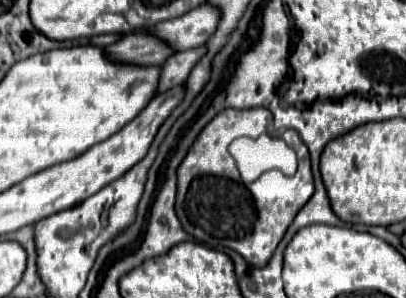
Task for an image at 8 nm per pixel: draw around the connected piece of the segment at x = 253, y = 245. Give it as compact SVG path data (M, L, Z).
M266 108L224 110L218 114L192 144L184 162L178 168L176 210L184 230L198 242L212 248L232 248L244 256L250 266L264 266L278 248L284 232L292 224L298 210L314 194L314 178L310 168L310 152L304 148L296 130L286 130L284 140L298 154L298 172L286 176L282 172L262 174L250 186L240 182L236 162L228 146L236 138L258 138L272 128L272 114Z

